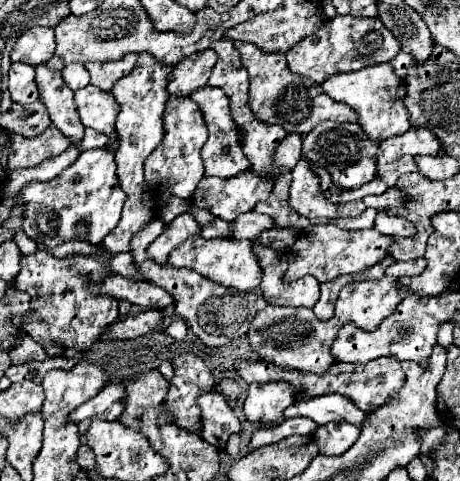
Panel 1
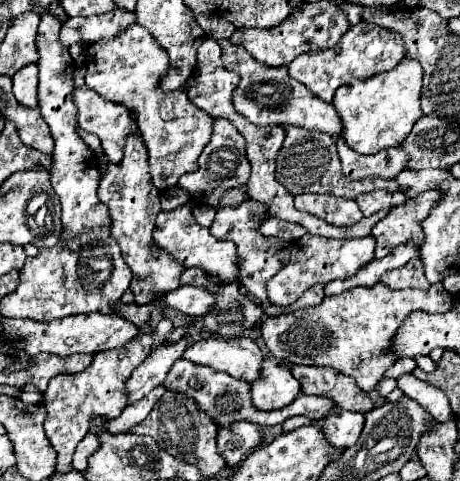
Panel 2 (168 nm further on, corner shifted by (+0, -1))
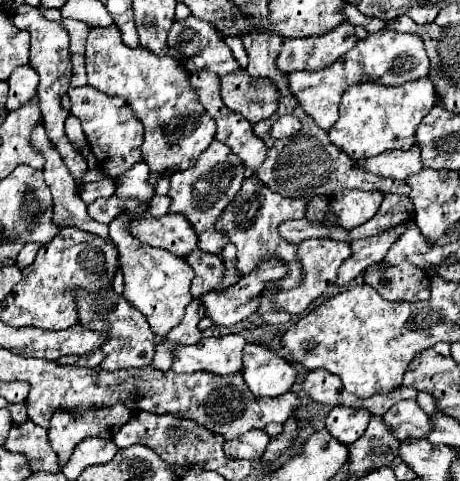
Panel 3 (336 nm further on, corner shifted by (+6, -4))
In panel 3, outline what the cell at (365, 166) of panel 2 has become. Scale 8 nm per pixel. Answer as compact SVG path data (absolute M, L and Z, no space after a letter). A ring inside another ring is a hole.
M416 145L408 151L386 151L380 153L376 157L366 157L356 161L356 167L380 175L380 177L388 177L394 181L406 179L412 173L418 173L422 169L422 161L420 161L420 149L416 149Z

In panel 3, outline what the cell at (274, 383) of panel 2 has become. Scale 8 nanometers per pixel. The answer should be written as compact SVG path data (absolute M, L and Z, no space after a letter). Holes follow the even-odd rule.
M248 343L244 349L244 381L254 397L280 397L296 381L296 369L266 347Z

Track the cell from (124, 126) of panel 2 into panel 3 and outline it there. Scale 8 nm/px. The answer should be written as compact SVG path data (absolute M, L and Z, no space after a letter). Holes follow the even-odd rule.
M90 85L70 87L68 97L70 97L70 113L80 119L82 129L88 137L88 143L98 159L98 167L108 177L114 179L124 171L128 171L128 167L132 167L134 163L142 161L140 145L144 139L144 127L140 125L140 121L136 121L136 117L132 117L132 111L128 109L128 105L124 105L116 97L108 97L106 93L100 93Z

